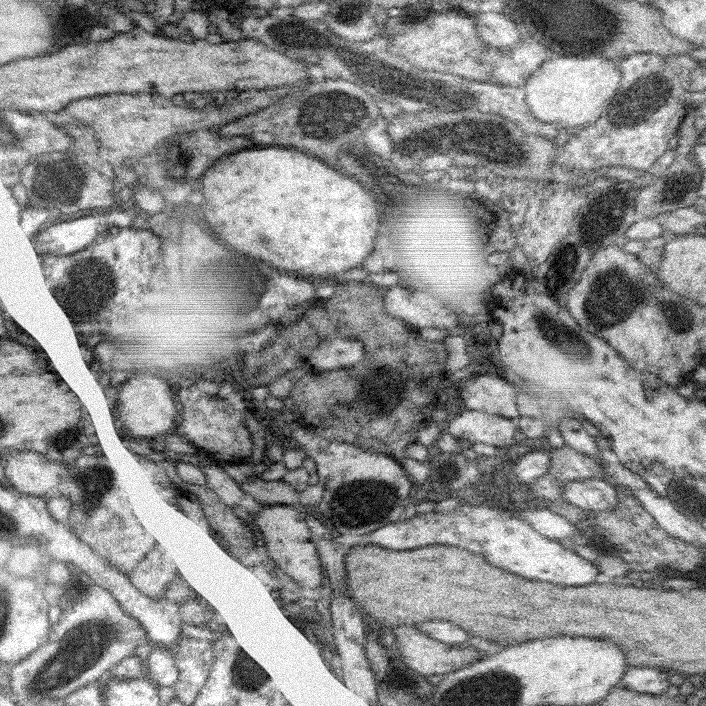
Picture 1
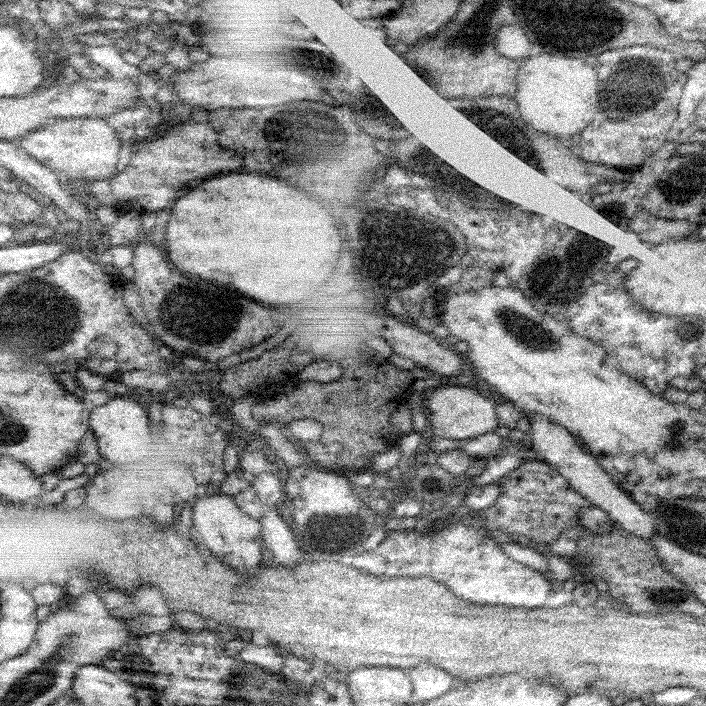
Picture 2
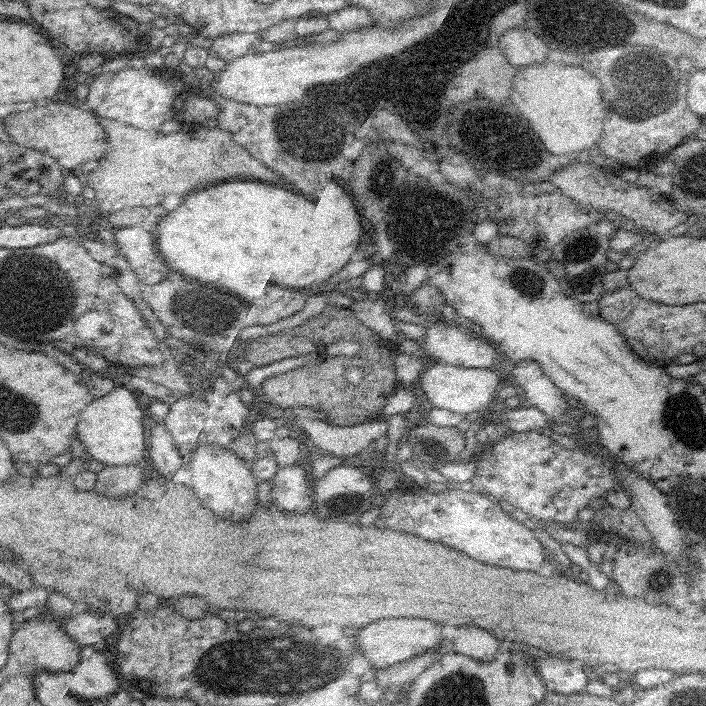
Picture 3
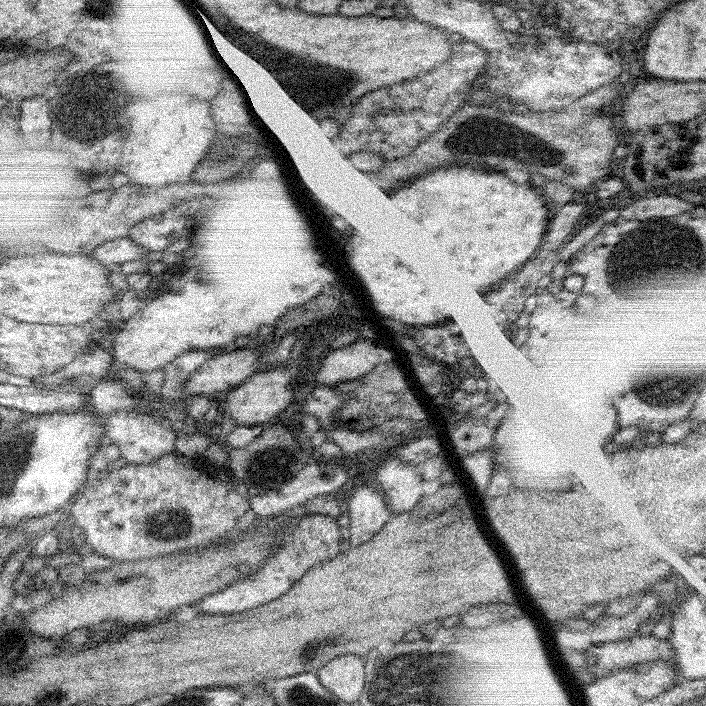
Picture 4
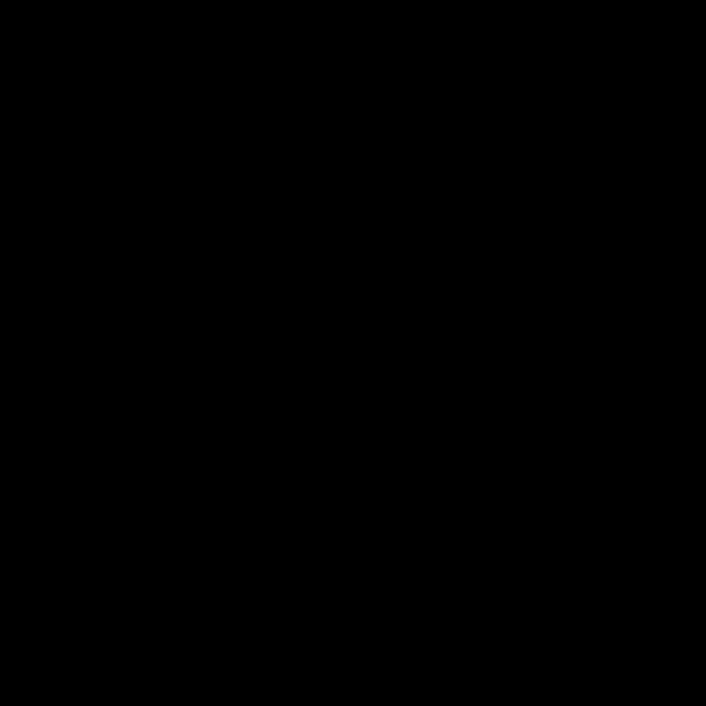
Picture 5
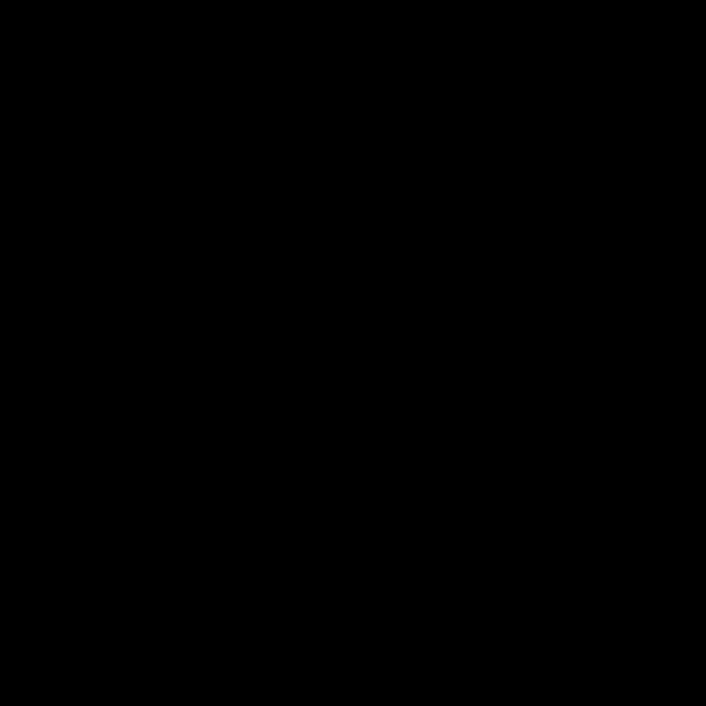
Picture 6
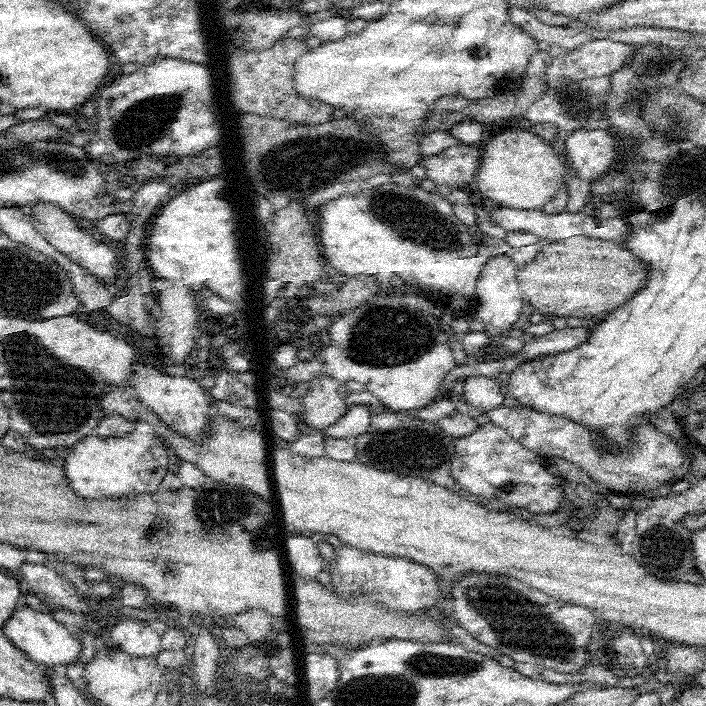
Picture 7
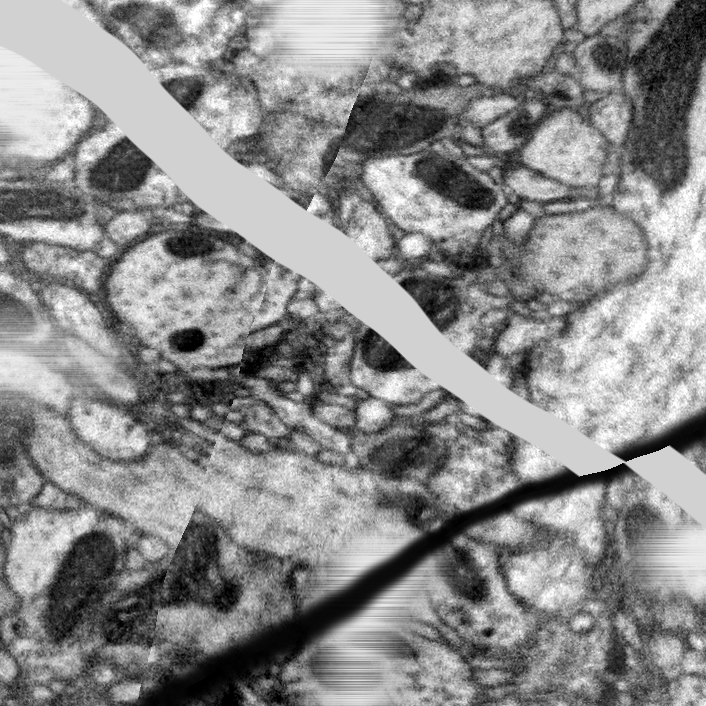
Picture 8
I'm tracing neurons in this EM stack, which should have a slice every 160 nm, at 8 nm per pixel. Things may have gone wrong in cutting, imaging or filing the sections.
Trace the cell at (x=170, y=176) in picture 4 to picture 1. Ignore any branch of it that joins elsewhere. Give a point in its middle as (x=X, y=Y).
(x=572, y=92)

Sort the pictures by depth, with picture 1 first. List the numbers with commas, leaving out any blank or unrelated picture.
1, 2, 3, 4, 7, 8

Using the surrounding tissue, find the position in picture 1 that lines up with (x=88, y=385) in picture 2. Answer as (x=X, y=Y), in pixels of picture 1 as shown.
(x=110, y=364)

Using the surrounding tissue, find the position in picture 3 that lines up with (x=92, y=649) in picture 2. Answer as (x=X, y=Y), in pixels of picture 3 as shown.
(x=70, y=657)

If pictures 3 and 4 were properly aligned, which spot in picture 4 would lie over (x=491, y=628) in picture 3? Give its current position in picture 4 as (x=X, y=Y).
(x=250, y=675)

